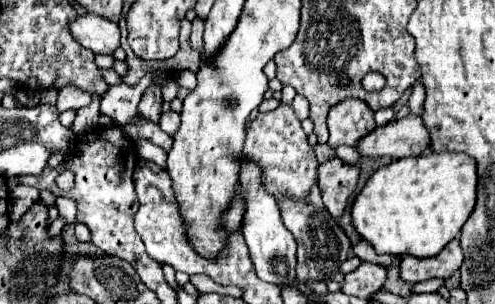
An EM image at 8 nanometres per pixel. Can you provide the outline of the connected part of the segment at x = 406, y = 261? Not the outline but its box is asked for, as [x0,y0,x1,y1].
[400,238,464,284]

